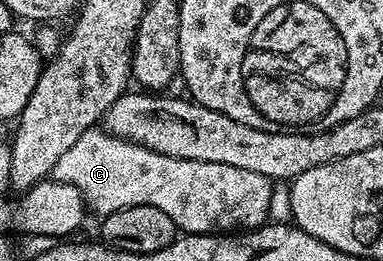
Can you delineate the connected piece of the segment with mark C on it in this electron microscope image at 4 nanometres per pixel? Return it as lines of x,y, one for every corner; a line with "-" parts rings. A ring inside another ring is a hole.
94,127
84,131
77,143
65,151
57,160
50,176
64,181
77,191
81,191
84,206
98,215
121,211
125,207
161,207
169,219
173,219
176,230
184,234
214,234
224,225
227,231
250,231
260,228
269,221
271,211
271,191
273,182
257,171
243,171
241,167
229,167
229,163
207,163
197,159
179,159
173,155
163,155
136,141
127,141
124,137
115,137
106,128

